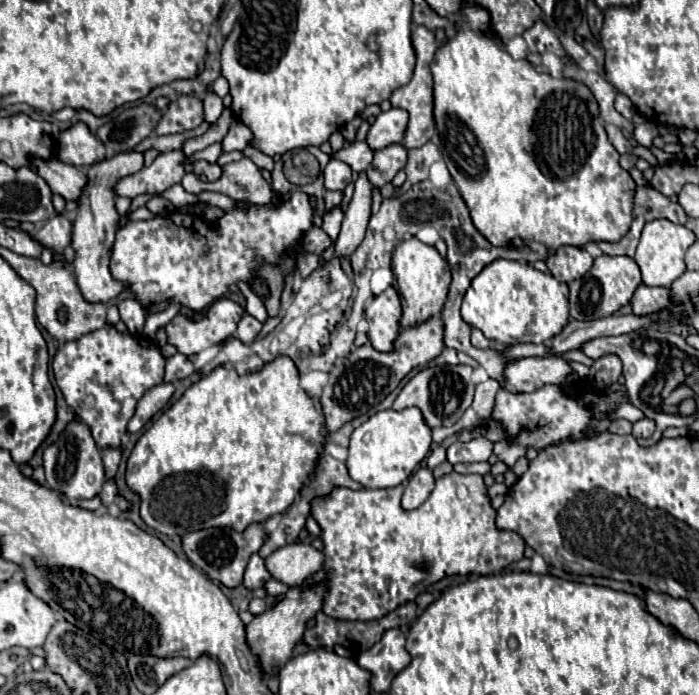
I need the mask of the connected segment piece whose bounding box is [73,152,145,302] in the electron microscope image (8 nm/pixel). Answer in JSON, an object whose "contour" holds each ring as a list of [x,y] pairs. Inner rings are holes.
{"contour":[[[119,152],[85,170],[89,176],[89,184],[79,200],[79,212],[77,212],[77,218],[73,224],[73,250],[75,250],[73,266],[75,266],[77,284],[89,302],[107,302],[127,290],[127,286],[123,282],[109,276],[107,266],[103,266],[103,262],[109,262],[107,256],[113,246],[115,230],[117,230],[117,222],[119,222],[119,214],[115,210],[113,186],[119,178],[135,174],[143,168],[143,154],[145,152]]]}

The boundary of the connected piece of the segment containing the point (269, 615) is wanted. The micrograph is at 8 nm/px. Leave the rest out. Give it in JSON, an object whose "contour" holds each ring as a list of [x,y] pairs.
{"contour":[[[297,586],[297,588],[289,588],[285,594],[285,600],[281,604],[277,604],[275,608],[267,610],[265,614],[259,614],[251,620],[251,624],[247,624],[247,642],[251,646],[251,650],[259,656],[261,666],[265,670],[265,678],[271,672],[271,668],[283,668],[285,662],[289,660],[295,644],[301,640],[303,632],[305,632],[305,622],[317,612],[321,610],[321,602],[323,602],[323,586],[315,586],[315,588],[307,588],[307,586]]]}

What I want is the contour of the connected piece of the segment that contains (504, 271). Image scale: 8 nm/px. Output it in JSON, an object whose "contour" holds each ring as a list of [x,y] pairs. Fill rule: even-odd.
{"contour":[[[495,260],[485,266],[467,288],[461,306],[463,320],[479,328],[489,340],[515,344],[543,344],[563,330],[569,318],[567,284],[557,282],[551,274],[543,274],[529,264],[513,260]]]}

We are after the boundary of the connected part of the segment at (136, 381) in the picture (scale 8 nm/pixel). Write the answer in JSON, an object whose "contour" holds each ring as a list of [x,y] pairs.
{"contour":[[[107,324],[83,338],[59,346],[53,358],[55,382],[61,388],[69,408],[89,426],[99,448],[119,446],[127,430],[127,422],[135,414],[139,398],[153,386],[163,384],[165,358],[159,346],[143,336],[121,334]]]}

